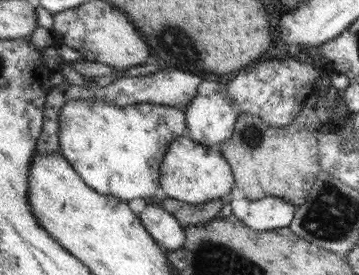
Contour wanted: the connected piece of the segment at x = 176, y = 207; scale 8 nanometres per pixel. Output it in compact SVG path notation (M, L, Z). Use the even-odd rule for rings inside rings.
M166 198L161 203L161 207L171 213L186 228L187 226L203 226L208 221L220 217L220 210L224 204L221 199L191 205L184 201Z

